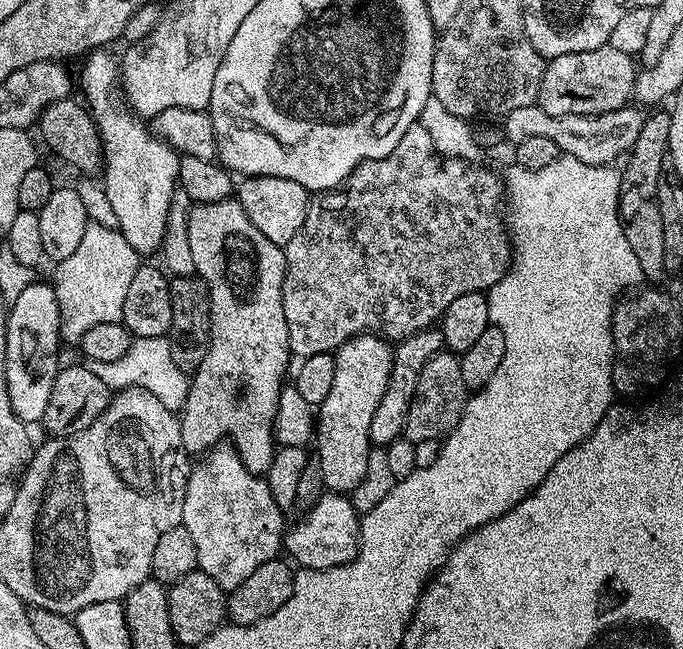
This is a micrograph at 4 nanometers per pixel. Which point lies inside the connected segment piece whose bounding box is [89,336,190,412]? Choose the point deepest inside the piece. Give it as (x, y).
(148, 365)

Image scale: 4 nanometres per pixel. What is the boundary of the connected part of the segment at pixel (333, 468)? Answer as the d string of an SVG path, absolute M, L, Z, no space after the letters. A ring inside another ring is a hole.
M365 334L346 341L334 353L334 382L330 386L330 394L326 394L324 401L318 405L318 415L314 420L314 455L320 460L324 486L329 493L352 494L368 472L368 448L373 447L370 418L374 418L374 410L378 410L382 394L386 394L386 382L392 373L393 351L393 345L387 339L375 334Z

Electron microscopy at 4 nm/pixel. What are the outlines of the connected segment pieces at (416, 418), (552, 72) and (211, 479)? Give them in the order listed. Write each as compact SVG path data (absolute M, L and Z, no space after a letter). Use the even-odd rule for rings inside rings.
M447 350L436 352L434 358L422 366L422 374L418 374L416 379L410 410L404 423L403 439L411 440L413 444L427 440L443 441L458 426L469 395L470 389L462 382L459 355Z
M607 46L578 54L554 56L544 65L538 103L543 112L555 116L605 116L607 112L625 107L633 99L637 75L638 64L633 57Z
M231 443L215 445L204 458L188 474L182 526L190 538L194 538L199 571L214 578L225 593L230 593L242 586L262 562L270 562L281 555L286 535L285 513L271 497L267 479L246 467Z

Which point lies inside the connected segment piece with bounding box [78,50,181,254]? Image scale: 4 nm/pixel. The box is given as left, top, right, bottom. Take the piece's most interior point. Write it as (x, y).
(140, 171)

